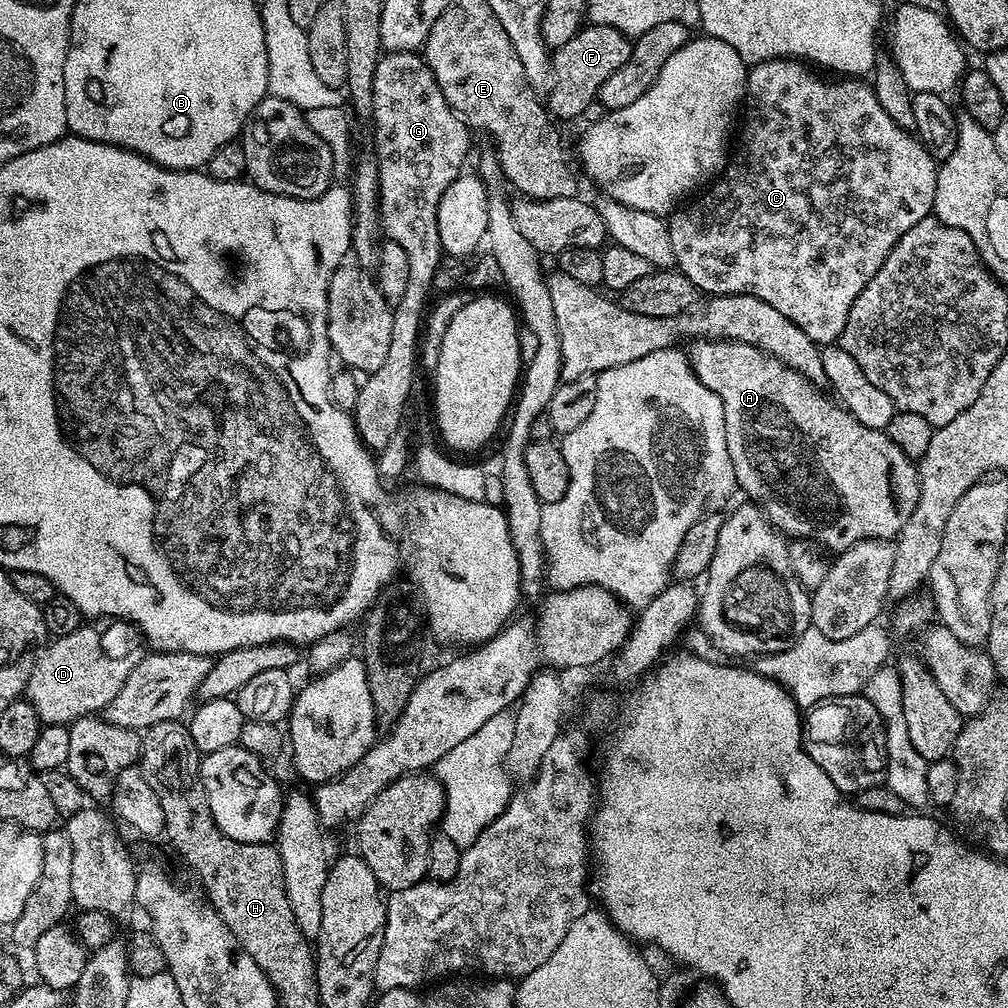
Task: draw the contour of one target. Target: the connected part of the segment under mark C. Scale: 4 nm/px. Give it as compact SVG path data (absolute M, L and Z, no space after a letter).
M773 58L749 67L742 101L744 129L740 132L740 145L737 148L735 145L719 179L700 194L705 196L697 195L688 202L693 204L685 203L677 207L667 217L666 223L670 234L670 246L674 246L676 268L682 274L686 274L690 282L694 282L697 293L708 296L742 294L762 298L762 302L774 306L774 310L779 310L785 318L790 318L790 322L794 322L794 326L798 326L798 330L802 330L802 334L810 337L815 344L827 346L839 341L846 326L846 318L850 314L850 306L854 306L854 298L858 298L858 294L866 290L866 282L870 282L870 278L878 274L882 262L886 262L898 238L902 238L902 234L906 234L910 226L918 226L922 218L933 215L938 164L913 133L902 130L902 126L898 126L898 122L894 122L894 118L890 118L890 114L886 114L886 110L878 106L878 98L871 83L860 78L823 80L822 77L815 76L811 70L813 71L800 58Z

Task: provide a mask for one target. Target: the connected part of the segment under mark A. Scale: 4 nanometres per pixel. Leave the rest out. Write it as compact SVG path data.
M698 340L691 345L692 349L687 349L686 355L688 357L689 364L692 365L692 372L702 382L702 386L706 386L710 390L714 390L714 394L718 394L718 398L722 402L722 410L724 411L724 425L726 426L726 450L730 450L730 462L734 466L734 478L736 479L737 489L742 493L745 492L747 499L751 503L757 504L764 512L764 516L772 525L783 532L785 537L795 538L798 540L811 540L813 544L819 546L821 549L827 550L832 554L839 554L845 552L850 546L854 546L858 542L863 540L887 540L889 542L895 541L899 536L902 526L908 521L908 516L914 512L914 506L918 504L918 494L920 493L920 473L917 465L906 454L902 454L902 450L898 450L898 446L894 446L894 442L890 442L887 431L879 428L871 428L870 426L862 426L862 422L858 422L858 418L854 418L847 412L844 405L837 402L831 395L823 396L821 389L815 384L811 384L801 372L795 372L790 366L786 366L778 358L769 356L766 352L759 352L754 346L749 344L743 344L741 340Z

